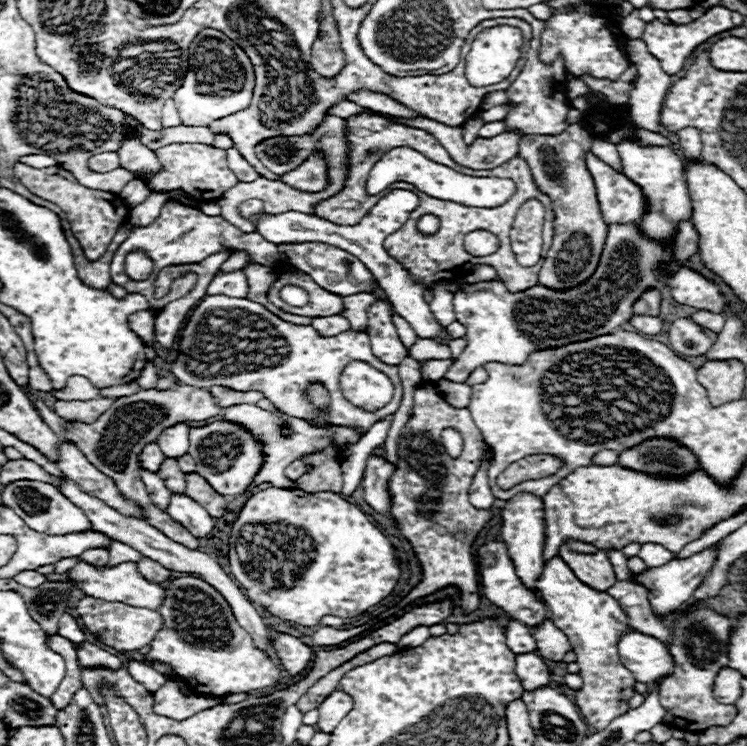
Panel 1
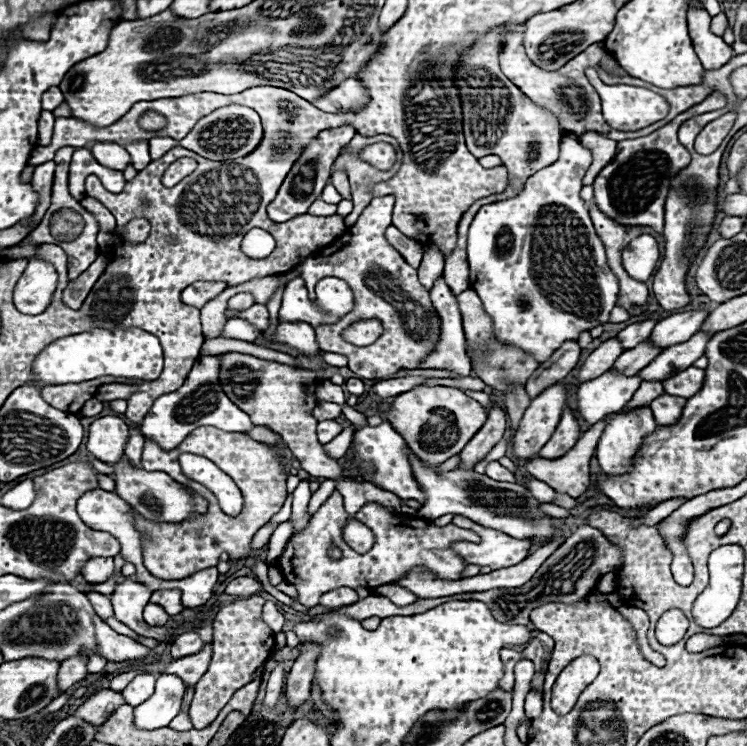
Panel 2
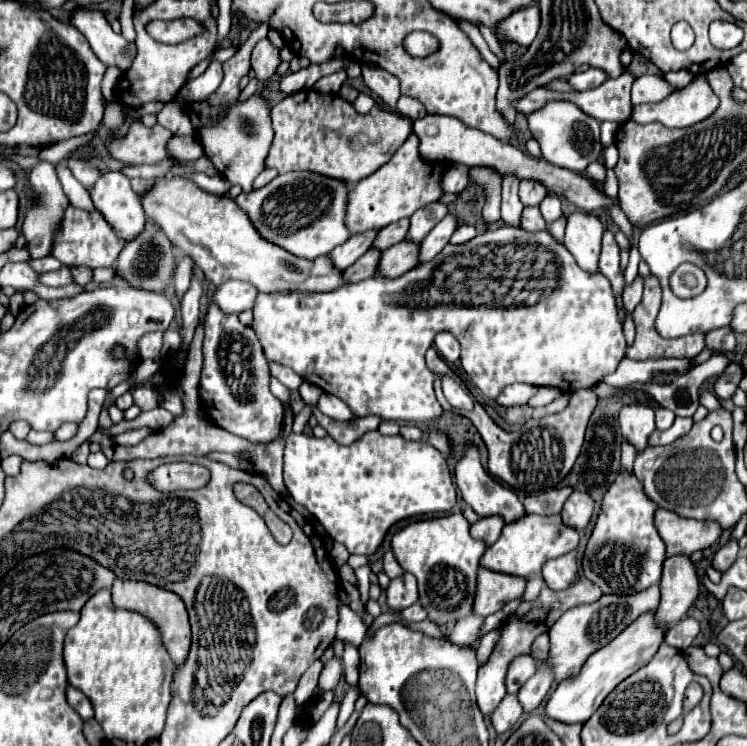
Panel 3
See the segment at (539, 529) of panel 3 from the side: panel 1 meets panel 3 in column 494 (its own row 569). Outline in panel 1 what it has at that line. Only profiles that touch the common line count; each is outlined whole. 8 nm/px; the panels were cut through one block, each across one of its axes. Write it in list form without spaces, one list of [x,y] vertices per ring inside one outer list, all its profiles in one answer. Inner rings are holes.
[[[554,556],[544,562],[542,574],[536,580],[536,588],[538,592],[542,592],[542,598],[546,600],[546,606],[552,612],[550,620],[558,628],[562,628],[566,636],[570,636],[574,652],[578,654],[576,662],[580,666],[580,678],[584,680],[582,690],[576,692],[580,716],[596,730],[602,730],[606,728],[606,724],[610,724],[610,720],[614,720],[614,716],[620,716],[622,712],[630,710],[628,700],[636,692],[634,676],[622,666],[616,650],[618,636],[630,630],[628,618],[622,608],[618,608],[618,602],[612,596],[580,582],[560,556]]]

